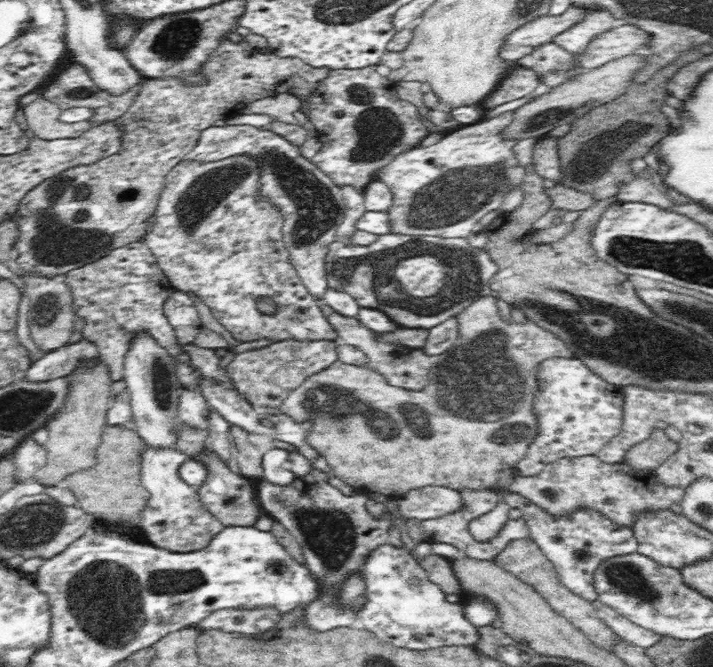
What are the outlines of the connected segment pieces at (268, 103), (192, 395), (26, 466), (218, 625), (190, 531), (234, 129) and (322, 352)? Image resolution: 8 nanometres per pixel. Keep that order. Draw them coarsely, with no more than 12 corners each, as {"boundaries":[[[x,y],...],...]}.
{"boundaries":[[[292,94],[248,102],[240,112],[300,124],[300,98]],[[182,388],[180,422],[206,430],[210,404],[200,392]],[[32,434],[12,450],[16,482],[46,466],[46,446]],[[224,608],[194,624],[200,632],[264,634],[280,622],[274,608]],[[142,452],[150,492],[140,528],[176,554],[204,550],[226,526],[180,478],[190,456]],[[252,124],[202,130],[186,160],[250,156],[316,300],[346,200],[302,146]],[[278,342],[238,354],[230,386],[280,408],[338,362],[336,342]]]}

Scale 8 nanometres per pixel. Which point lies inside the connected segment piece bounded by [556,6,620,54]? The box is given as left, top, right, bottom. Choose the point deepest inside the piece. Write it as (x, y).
(599, 21)

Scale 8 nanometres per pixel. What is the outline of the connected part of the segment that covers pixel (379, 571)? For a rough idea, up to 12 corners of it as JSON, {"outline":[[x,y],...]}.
{"outline":[[402,546],[362,568],[368,632],[408,650],[474,648],[462,604]]}

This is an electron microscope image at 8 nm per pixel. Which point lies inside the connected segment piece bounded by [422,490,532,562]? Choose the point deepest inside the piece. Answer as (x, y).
(453, 529)

